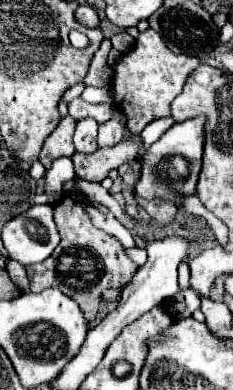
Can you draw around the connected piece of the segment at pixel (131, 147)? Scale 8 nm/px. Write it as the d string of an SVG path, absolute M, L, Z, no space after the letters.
M134 136L132 140L122 140L116 148L98 148L94 154L74 154L76 178L88 182L102 182L112 168L118 168L124 162L136 158L142 150L142 138Z

